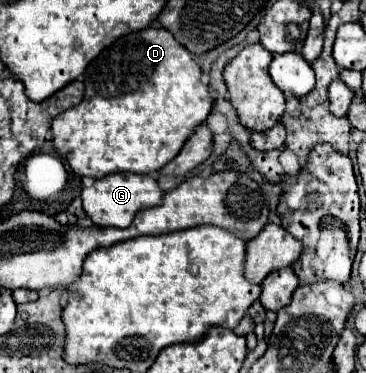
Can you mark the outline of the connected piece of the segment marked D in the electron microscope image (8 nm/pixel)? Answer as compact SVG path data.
M144 28L116 40L88 64L82 76L86 86L82 102L52 120L54 150L66 158L76 176L92 176L98 180L112 172L156 174L180 152L194 128L202 124L212 110L214 98L210 96L210 88L200 82L200 74L200 66L188 50L164 28Z

